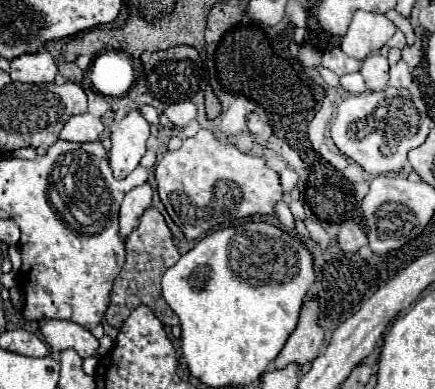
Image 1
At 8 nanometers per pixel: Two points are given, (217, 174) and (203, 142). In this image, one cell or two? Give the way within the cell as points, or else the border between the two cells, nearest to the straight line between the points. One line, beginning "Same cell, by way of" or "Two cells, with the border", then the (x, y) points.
Same cell, by way of (207, 158)

